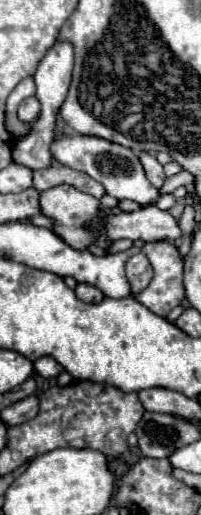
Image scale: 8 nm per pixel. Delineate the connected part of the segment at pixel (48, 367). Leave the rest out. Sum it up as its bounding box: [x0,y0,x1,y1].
[33,357,63,377]

